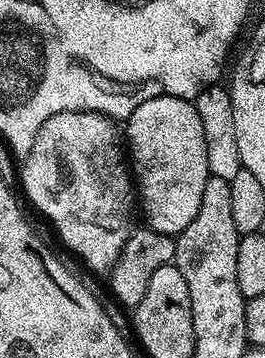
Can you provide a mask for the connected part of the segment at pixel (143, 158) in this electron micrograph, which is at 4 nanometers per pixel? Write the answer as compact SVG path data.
M183 96L148 98L124 121L124 140L140 197L140 212L146 215L145 227L177 237L196 218L200 198L204 198L204 186L211 177L204 126L194 102Z

